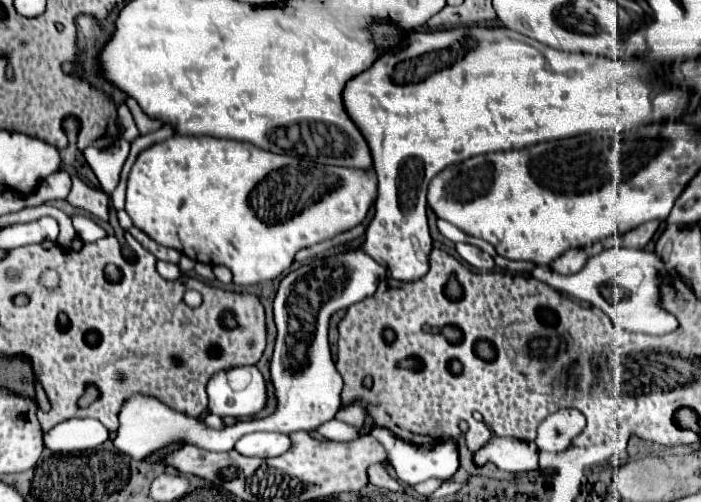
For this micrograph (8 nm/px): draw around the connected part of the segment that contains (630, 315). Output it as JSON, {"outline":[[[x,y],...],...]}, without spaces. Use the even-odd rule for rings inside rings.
{"outline":[[[610,248],[602,250],[596,256],[590,256],[584,264],[584,268],[576,274],[562,276],[556,274],[548,266],[536,266],[534,276],[554,286],[558,292],[566,292],[578,300],[584,300],[592,304],[594,308],[600,308],[610,316],[614,326],[628,330],[628,332],[640,332],[650,336],[664,336],[668,332],[674,332],[678,328],[678,320],[674,314],[666,312],[660,306],[660,272],[664,264],[654,252],[646,250],[634,250],[634,248]]]}

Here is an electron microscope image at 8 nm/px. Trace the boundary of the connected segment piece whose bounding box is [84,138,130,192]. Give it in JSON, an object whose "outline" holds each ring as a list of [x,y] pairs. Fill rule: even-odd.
{"outline":[[[123,138],[108,148],[88,147],[84,150],[86,162],[94,170],[96,178],[100,180],[100,184],[106,192],[112,192],[118,186],[120,170],[124,166],[129,151],[130,143],[127,143]]]}

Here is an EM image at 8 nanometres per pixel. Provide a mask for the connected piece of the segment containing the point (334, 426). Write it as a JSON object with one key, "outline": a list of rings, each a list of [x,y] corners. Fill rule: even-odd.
{"outline":[[[328,420],[324,422],[322,426],[316,428],[316,432],[326,438],[326,440],[334,440],[334,442],[348,442],[348,440],[354,440],[360,436],[360,430],[344,424],[344,422],[338,422],[338,420]]]}

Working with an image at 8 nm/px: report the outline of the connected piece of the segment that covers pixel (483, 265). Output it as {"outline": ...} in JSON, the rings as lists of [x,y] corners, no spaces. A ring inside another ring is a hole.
{"outline":[[[456,244],[456,252],[460,254],[460,258],[464,262],[468,262],[470,266],[478,268],[478,270],[492,270],[494,268],[494,260],[490,254],[482,252],[480,248],[472,246],[472,244]]]}

